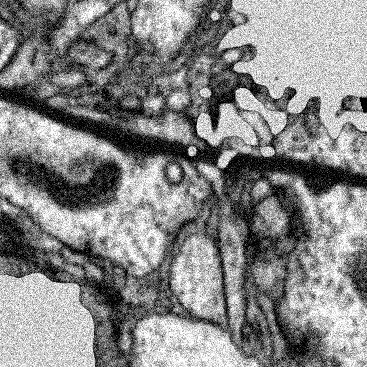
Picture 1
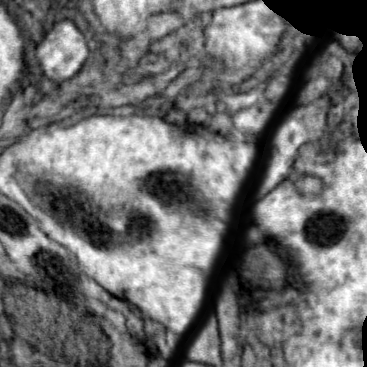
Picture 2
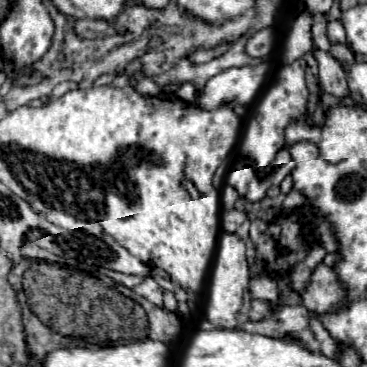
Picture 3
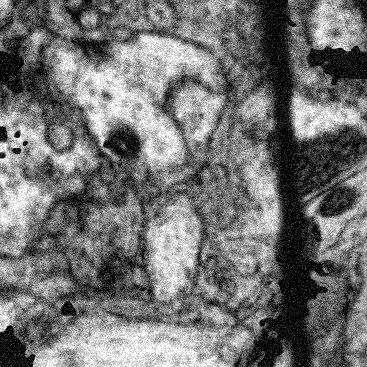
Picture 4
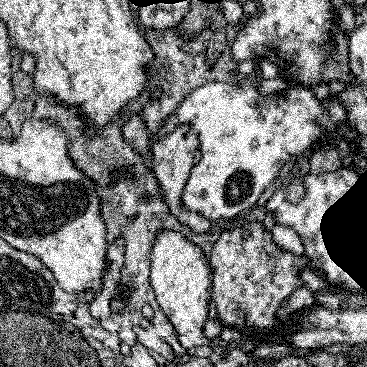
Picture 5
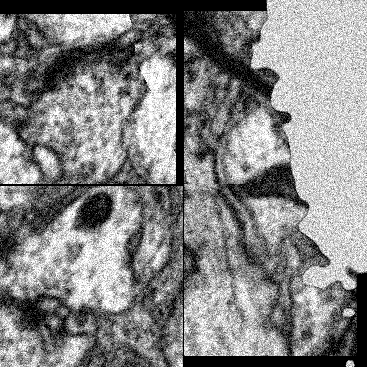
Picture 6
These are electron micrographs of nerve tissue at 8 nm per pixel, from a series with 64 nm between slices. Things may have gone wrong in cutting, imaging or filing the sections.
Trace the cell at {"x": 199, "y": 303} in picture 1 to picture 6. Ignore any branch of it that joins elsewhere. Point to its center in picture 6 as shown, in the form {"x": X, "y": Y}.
{"x": 157, "y": 139}

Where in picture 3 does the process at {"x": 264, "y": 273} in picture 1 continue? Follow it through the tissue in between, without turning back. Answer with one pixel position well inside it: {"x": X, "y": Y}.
{"x": 325, "y": 295}

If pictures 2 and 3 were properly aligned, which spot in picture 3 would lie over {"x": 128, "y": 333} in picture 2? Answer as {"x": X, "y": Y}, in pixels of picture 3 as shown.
{"x": 160, "y": 300}

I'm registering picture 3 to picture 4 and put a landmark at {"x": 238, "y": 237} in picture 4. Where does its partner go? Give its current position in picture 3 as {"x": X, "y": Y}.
{"x": 196, "y": 252}

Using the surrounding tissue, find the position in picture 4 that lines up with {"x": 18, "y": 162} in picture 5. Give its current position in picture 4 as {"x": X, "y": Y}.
{"x": 304, "y": 123}

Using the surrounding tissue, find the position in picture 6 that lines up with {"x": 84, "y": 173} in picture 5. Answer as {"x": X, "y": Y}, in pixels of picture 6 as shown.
{"x": 228, "y": 203}

